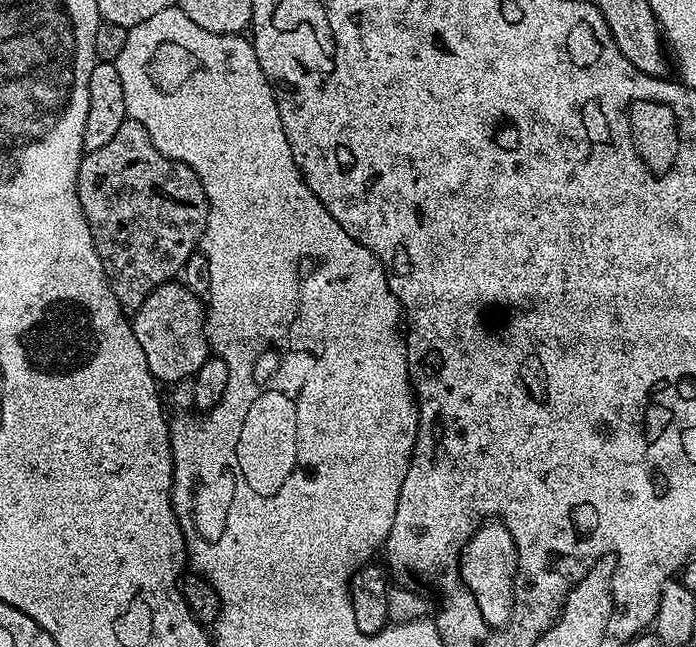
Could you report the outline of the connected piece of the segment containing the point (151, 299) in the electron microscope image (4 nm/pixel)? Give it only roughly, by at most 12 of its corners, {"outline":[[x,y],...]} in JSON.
{"outline":[[181,282],[131,313],[161,385],[191,380],[210,355],[206,304]]}

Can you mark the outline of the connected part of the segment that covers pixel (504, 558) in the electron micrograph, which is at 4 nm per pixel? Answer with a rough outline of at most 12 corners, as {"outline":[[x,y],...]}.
{"outline":[[501,521],[482,524],[460,576],[493,628],[511,623],[517,548]]}

